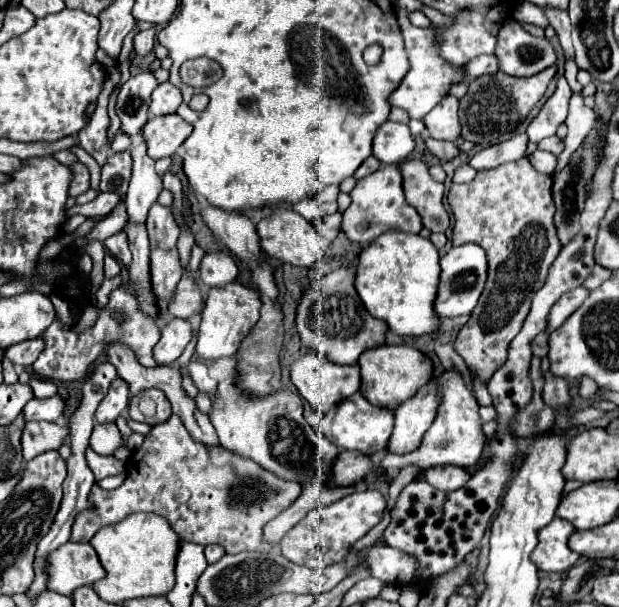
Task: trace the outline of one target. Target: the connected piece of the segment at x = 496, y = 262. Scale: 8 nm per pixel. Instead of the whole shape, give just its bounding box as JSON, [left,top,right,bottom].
[448,158,562,382]

